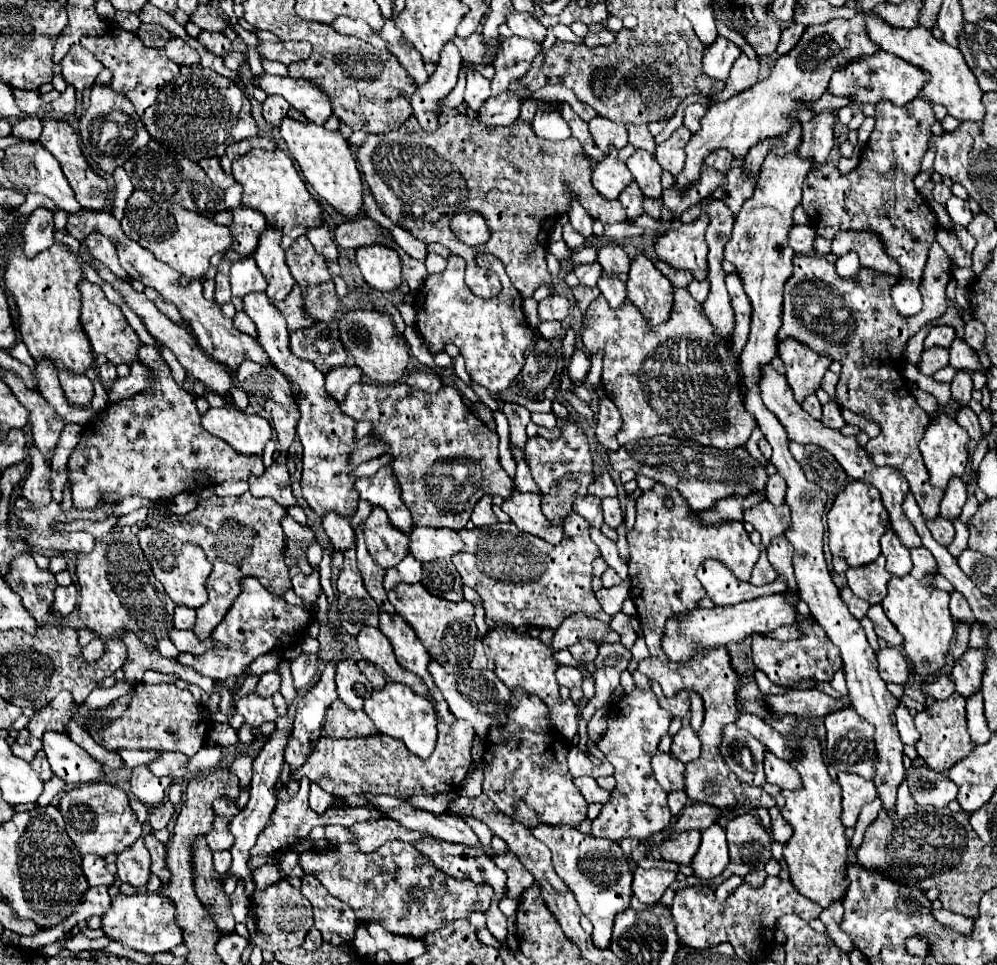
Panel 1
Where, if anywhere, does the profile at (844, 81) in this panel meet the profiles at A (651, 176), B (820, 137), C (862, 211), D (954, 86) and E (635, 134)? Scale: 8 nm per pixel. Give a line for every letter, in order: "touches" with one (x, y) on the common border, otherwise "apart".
A: apart
B: apart
C: touches (897, 104)
D: touches (912, 64)
E: apart

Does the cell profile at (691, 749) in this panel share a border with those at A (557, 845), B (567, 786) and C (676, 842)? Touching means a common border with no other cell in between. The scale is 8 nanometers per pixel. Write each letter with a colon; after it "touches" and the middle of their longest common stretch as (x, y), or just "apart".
A: apart
B: apart
C: apart

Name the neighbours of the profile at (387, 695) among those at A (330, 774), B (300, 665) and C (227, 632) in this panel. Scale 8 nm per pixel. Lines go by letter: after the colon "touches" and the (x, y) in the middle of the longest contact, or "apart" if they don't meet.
A: touches (408, 748)
B: apart
C: apart

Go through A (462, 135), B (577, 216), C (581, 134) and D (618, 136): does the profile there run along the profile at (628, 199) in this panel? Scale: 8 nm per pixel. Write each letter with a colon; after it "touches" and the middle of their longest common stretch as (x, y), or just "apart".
A: touches (623, 208)
B: apart
C: apart
D: apart

